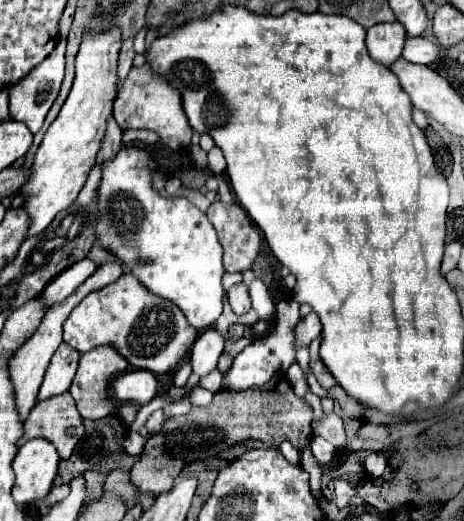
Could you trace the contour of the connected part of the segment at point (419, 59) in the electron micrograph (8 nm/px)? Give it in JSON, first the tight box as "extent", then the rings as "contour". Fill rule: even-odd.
{"extent":[402,37,438,65],"contour":[[[408,37],[404,43],[402,57],[410,63],[432,65],[438,59],[438,45],[434,45],[424,37]]]}

